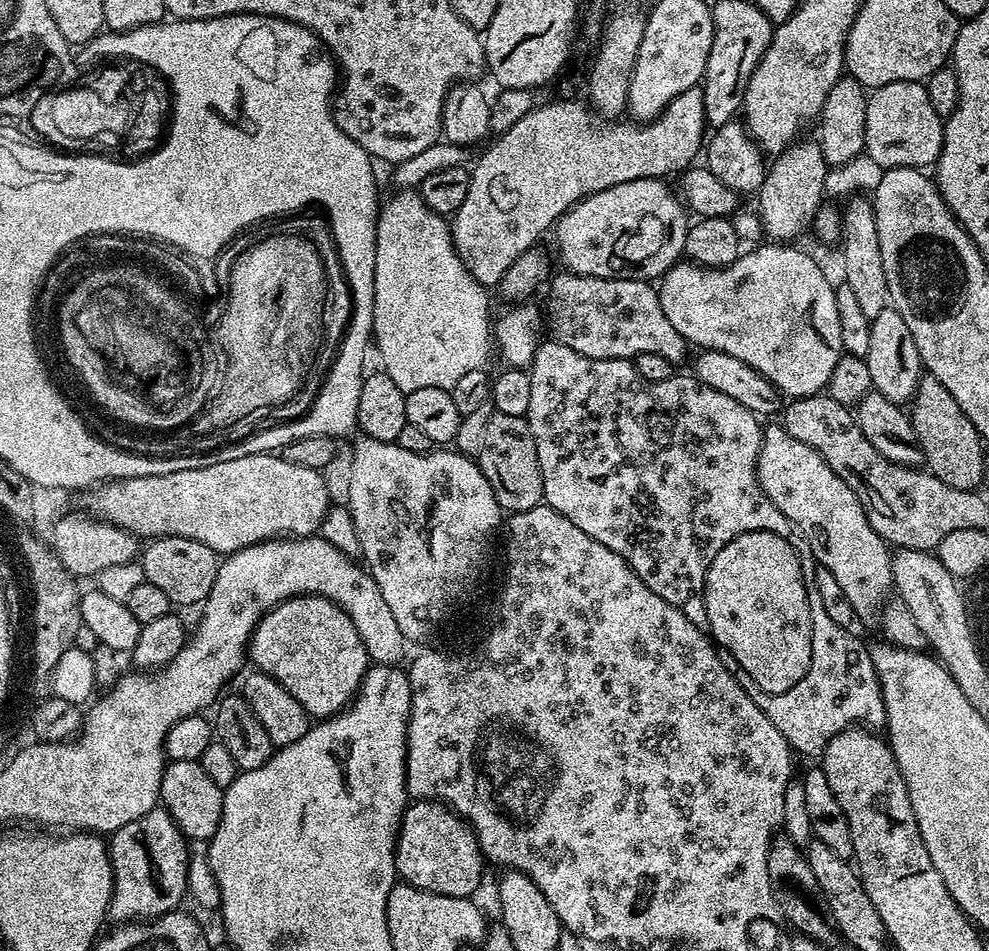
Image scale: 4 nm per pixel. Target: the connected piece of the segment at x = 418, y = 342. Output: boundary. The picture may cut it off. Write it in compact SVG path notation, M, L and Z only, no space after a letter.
M400 190L392 201L383 205L382 211L376 222L376 257L374 258L374 318L372 319L372 335L374 337L374 348L380 351L380 360L383 371L387 372L390 378L394 378L394 386L398 386L398 390L402 390L405 394L414 390L426 390L426 386L434 386L435 388L446 388L451 390L454 382L459 382L466 374L470 374L470 370L478 370L487 365L488 347L490 349L494 344L493 325L494 320L488 317L488 292L489 289L485 285L480 284L470 274L470 270L466 270L466 266L462 262L462 258L456 253L456 247L452 241L452 229L449 221L443 216L439 216L434 210L430 210L430 206L426 206L426 202L416 190Z

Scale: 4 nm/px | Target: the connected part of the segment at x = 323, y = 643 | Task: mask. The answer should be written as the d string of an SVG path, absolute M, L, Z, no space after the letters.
M292 596L270 609L252 631L250 660L290 690L312 718L335 716L349 707L370 667L354 622L324 596Z

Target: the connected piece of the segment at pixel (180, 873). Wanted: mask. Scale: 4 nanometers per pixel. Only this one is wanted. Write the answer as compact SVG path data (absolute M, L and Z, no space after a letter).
M160 806L111 833L112 900L108 904L108 916L116 922L143 922L179 909L180 899L185 899L188 890L189 851L190 844L184 833L169 812Z

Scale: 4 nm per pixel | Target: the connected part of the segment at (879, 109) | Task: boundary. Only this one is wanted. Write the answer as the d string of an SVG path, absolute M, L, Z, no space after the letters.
M921 81L890 82L867 93L863 151L880 168L927 169L935 165L943 141L944 120L934 110L927 87Z

